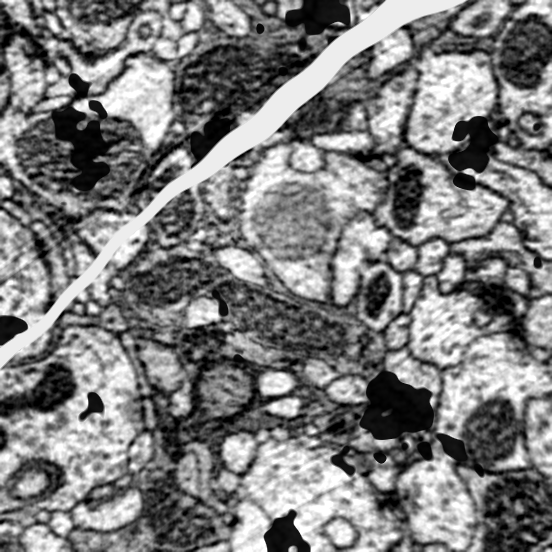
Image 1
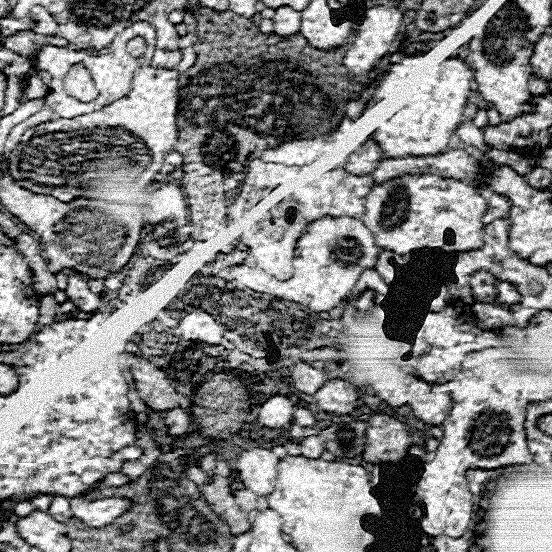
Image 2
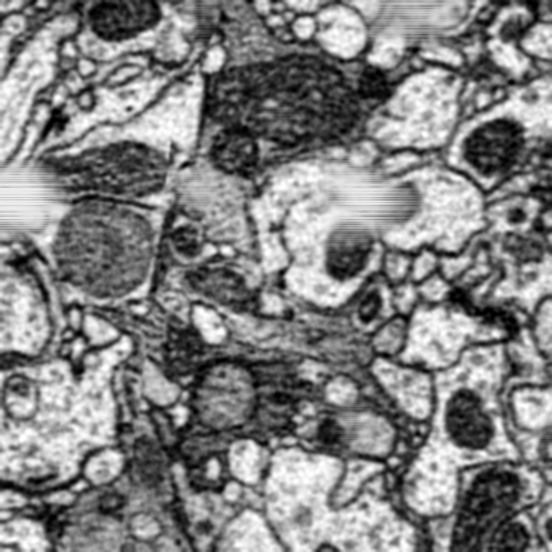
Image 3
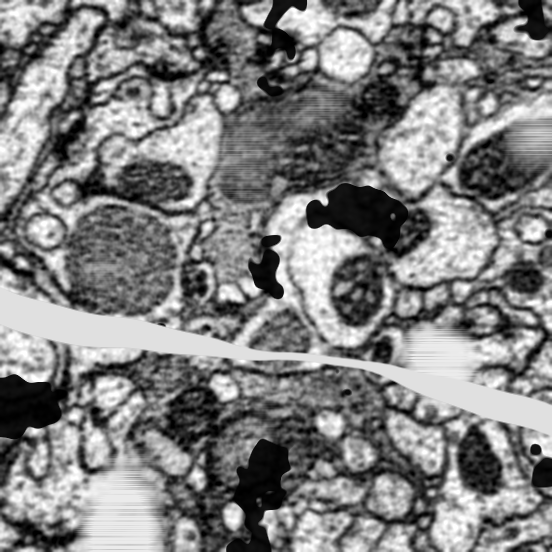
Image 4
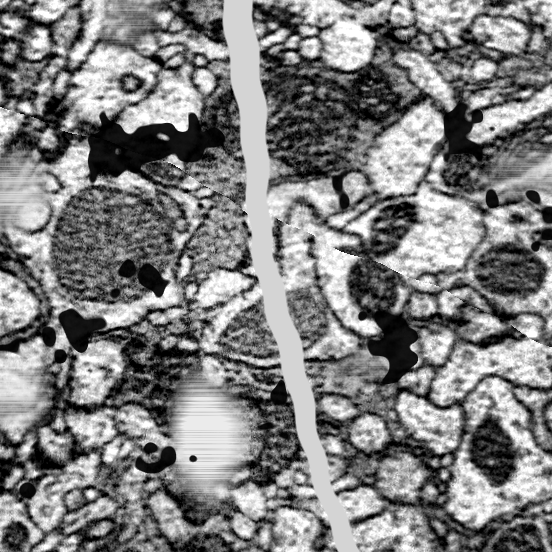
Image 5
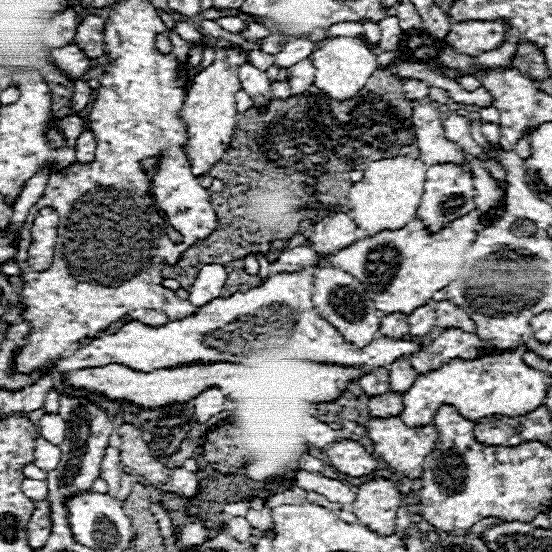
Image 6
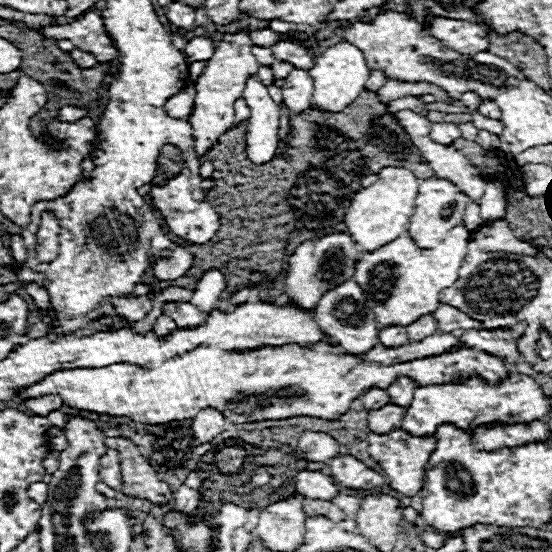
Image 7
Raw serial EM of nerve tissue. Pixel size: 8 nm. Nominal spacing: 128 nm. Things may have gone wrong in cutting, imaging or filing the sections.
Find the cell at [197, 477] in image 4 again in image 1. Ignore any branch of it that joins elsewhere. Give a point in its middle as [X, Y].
[181, 406]

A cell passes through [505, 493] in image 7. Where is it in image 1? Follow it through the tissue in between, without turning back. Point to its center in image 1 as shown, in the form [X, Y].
[480, 417]

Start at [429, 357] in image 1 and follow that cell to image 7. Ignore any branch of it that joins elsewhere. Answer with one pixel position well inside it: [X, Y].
[519, 400]

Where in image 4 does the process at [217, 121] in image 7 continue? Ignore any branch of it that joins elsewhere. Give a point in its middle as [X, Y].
[193, 145]

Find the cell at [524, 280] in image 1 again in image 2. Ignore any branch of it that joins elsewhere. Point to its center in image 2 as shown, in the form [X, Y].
[506, 295]

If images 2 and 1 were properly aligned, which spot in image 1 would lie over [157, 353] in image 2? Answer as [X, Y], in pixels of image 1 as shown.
[161, 347]

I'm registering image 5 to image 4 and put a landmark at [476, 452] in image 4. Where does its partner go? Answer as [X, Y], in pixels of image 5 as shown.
[492, 424]

